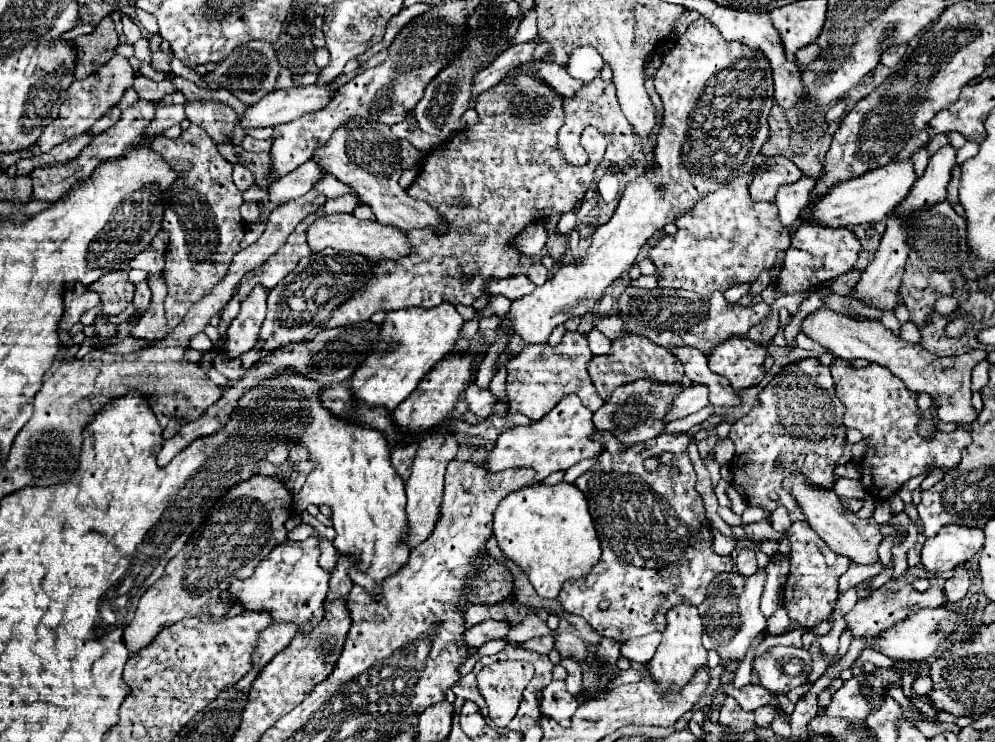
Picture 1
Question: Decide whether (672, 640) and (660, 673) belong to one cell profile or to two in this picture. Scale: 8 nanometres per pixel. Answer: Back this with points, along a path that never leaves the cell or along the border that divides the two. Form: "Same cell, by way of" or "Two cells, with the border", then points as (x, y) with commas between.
Same cell, by way of (655, 665)

